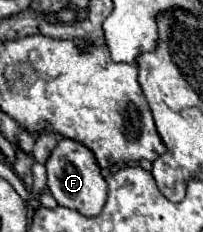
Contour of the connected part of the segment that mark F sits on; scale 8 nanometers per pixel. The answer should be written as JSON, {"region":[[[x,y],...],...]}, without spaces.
{"region":[[[62,137],[54,147],[52,155],[48,157],[46,169],[48,169],[48,189],[58,201],[58,205],[76,209],[84,215],[98,215],[102,211],[108,197],[108,185],[90,149],[84,149],[84,145],[80,145],[78,141],[68,141],[68,137]]]}

